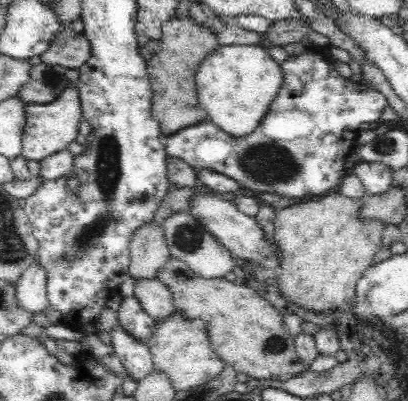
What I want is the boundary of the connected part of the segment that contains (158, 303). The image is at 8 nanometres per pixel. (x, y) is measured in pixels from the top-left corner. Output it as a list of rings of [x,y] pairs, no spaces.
[[[158,278],[139,279],[134,295],[153,320],[165,319],[176,311],[171,291]]]

